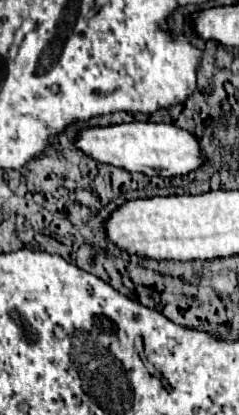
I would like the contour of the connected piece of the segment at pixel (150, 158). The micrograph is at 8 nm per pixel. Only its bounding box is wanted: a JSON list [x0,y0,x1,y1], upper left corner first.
[75,121,201,177]

